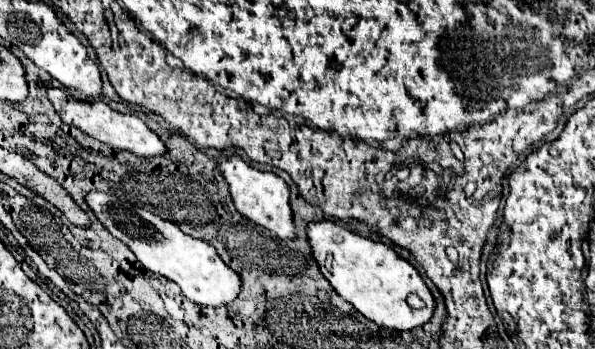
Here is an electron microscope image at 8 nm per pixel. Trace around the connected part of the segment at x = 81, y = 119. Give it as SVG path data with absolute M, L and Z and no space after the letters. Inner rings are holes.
M50 88L48 90L48 98L54 104L54 108L58 110L58 114L62 116L62 120L70 126L80 128L84 134L112 146L112 148L120 148L120 150L128 150L140 158L168 158L170 150L168 146L158 138L156 132L152 132L138 116L134 114L120 114L112 108L108 108L108 104L104 104L102 100L76 100L74 96L70 96L68 92L62 92L58 88Z

